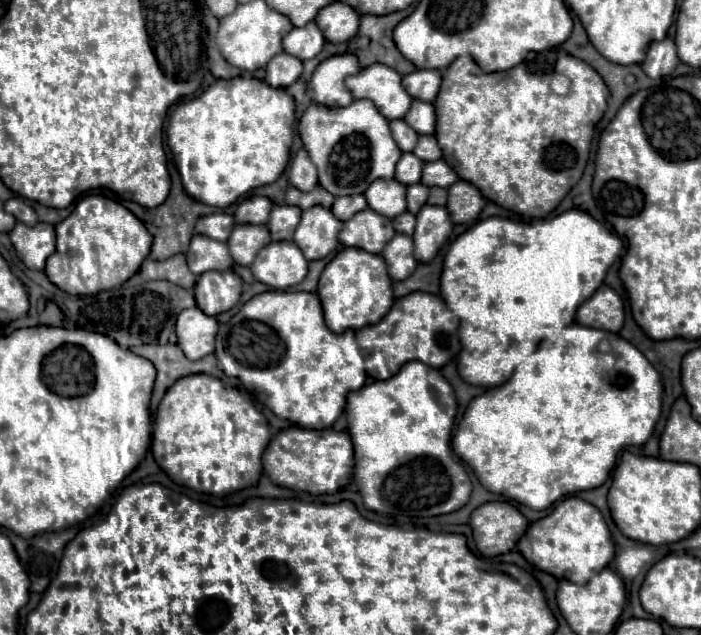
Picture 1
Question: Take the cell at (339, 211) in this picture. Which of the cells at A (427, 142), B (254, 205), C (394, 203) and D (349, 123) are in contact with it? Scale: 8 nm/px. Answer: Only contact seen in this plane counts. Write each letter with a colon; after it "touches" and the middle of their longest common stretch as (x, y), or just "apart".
A: apart
B: apart
C: touches (365, 199)
D: touches (349, 194)

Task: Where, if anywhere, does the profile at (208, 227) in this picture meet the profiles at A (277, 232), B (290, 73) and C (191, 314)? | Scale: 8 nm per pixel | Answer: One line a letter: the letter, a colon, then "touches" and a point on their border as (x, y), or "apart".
A: apart
B: apart
C: apart

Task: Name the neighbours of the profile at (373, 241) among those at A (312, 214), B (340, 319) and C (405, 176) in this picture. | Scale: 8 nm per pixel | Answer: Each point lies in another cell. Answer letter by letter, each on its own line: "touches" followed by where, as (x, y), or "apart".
A: touches (338, 235)
B: touches (361, 248)
C: apart

